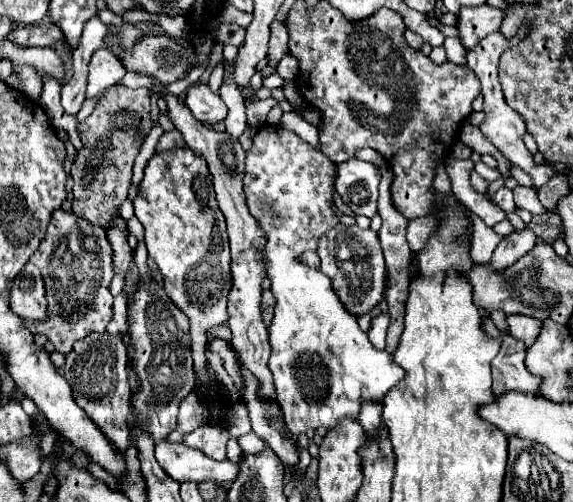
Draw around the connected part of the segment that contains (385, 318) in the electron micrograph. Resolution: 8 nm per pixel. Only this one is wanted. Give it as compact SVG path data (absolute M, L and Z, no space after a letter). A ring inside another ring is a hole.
M389 313L387 315L375 315L369 325L369 341L373 343L375 349L385 349L385 333L389 327Z

